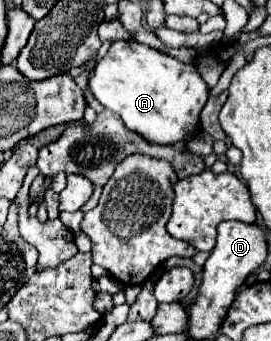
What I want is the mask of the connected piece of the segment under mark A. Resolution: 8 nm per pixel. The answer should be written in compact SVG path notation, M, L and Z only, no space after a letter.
M115 41L109 53L97 61L89 87L101 105L123 119L127 129L155 145L183 141L185 135L199 129L201 111L211 93L193 63L181 63L137 41Z

